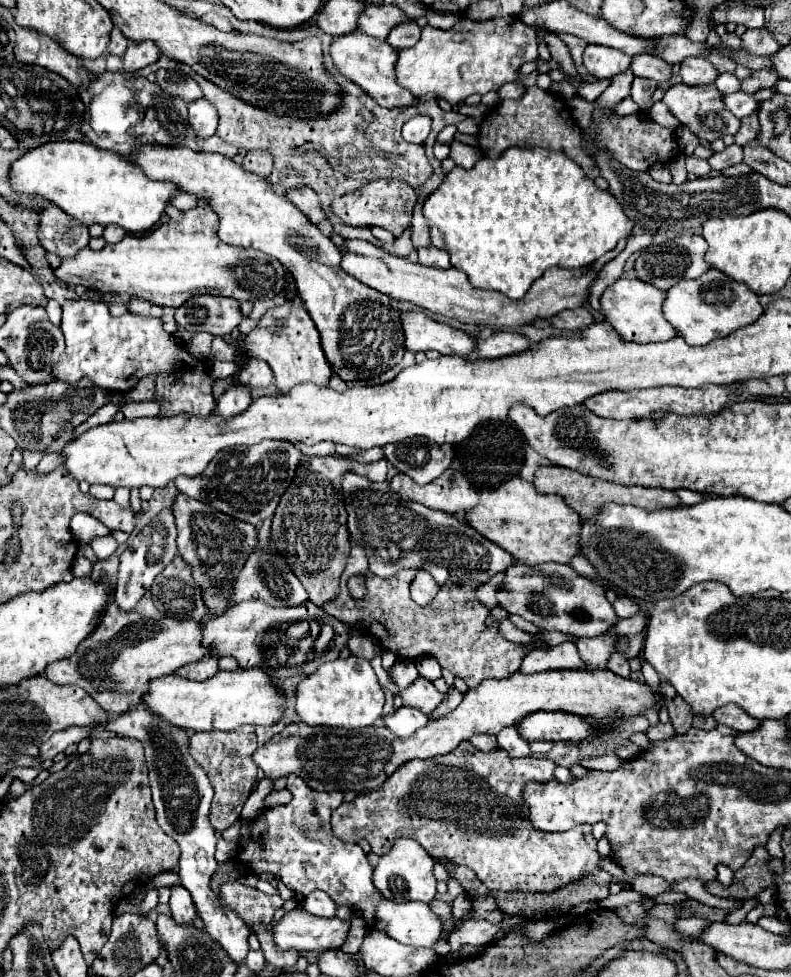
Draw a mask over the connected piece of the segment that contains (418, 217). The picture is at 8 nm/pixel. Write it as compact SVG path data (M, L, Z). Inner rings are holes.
M421 194L417 204L415 204L415 212L413 212L413 228L411 228L411 240L413 240L413 246L415 248L421 248L421 246L427 246L429 244L429 226L423 218L423 202L425 202L427 194Z

